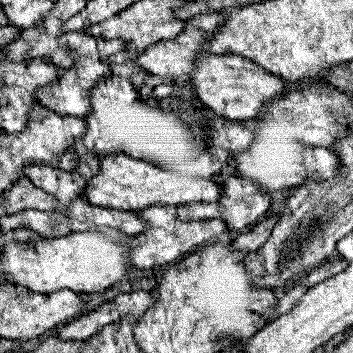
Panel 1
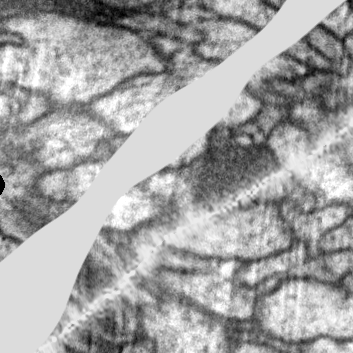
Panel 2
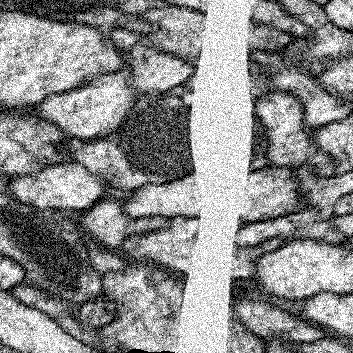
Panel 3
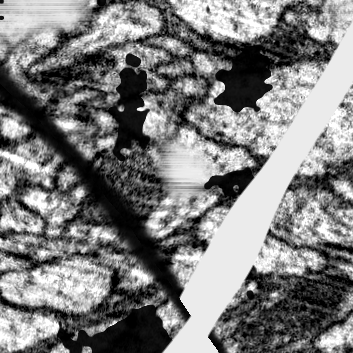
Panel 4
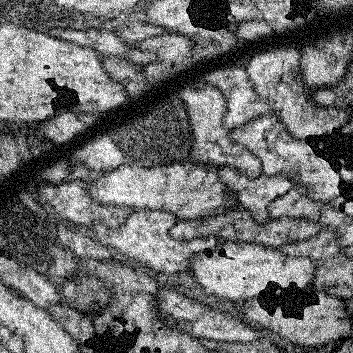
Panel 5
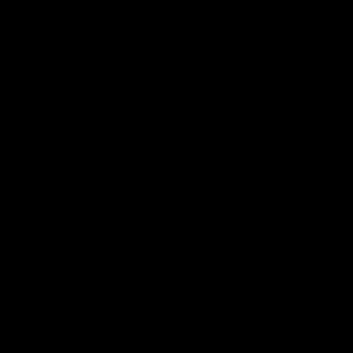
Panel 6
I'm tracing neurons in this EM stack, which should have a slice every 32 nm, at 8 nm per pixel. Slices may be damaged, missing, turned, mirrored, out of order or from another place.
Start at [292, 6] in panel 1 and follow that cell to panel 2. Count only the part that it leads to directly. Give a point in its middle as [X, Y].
[71, 61]

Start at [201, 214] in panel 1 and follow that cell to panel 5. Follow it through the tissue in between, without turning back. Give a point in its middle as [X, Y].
[69, 199]

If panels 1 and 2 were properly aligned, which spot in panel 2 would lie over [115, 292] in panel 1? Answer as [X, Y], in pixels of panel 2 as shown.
[273, 342]

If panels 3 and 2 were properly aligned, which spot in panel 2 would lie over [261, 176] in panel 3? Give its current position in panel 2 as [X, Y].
[249, 214]

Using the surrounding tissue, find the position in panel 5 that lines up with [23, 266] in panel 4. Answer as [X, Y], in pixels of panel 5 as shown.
[293, 249]

